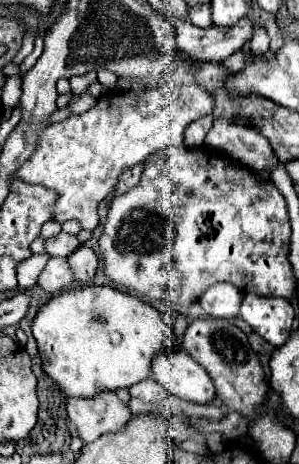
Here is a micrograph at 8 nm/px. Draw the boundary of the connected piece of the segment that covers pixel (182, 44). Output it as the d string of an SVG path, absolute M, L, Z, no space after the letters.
M244 17L242 21L238 21L236 25L232 27L208 27L208 29L202 29L198 25L192 25L188 21L180 21L174 23L176 25L176 49L180 53L186 53L188 59L192 63L202 63L202 61L222 61L226 57L230 57L232 53L240 51L242 45L246 41L252 39L252 21L248 17Z

